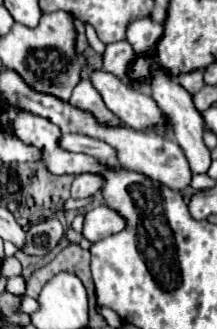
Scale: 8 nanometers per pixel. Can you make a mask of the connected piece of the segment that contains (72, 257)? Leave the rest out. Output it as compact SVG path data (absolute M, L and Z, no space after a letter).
M70 244L66 246L50 264L46 264L44 268L40 268L38 272L34 272L34 278L28 280L28 288L26 288L26 294L36 298L42 290L42 286L54 278L58 272L72 272L76 274L82 284L86 286L88 290L88 298L90 300L96 300L96 294L94 294L94 282L92 282L92 276L90 276L90 252L88 250L82 250L78 244Z

